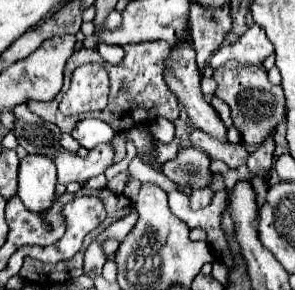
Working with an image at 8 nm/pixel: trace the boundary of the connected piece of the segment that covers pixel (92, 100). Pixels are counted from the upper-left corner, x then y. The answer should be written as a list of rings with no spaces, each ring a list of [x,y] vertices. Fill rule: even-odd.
[[[83,65],[73,72],[59,110],[65,116],[103,110],[108,104],[109,90],[109,76],[104,66]]]

